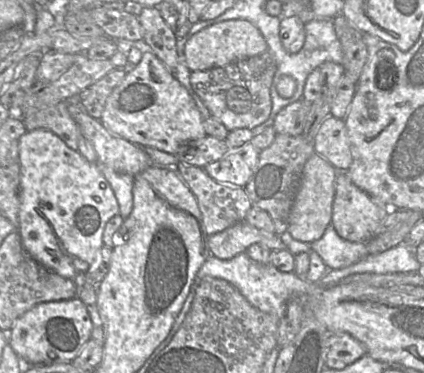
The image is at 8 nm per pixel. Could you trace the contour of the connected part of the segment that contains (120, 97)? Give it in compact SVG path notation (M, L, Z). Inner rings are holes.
M145 51L141 61L127 69L124 79L107 98L99 120L125 140L174 155L207 135L204 119L187 89L155 54Z

